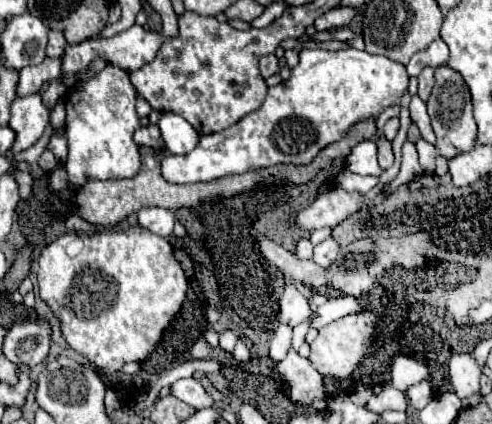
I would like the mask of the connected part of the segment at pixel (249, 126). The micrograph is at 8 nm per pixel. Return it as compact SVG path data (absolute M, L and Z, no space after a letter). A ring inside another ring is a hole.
M302 49L300 63L292 69L288 81L268 89L264 103L242 117L232 127L202 135L200 143L186 155L172 155L166 153L162 159L162 177L170 183L198 183L198 181L212 181L232 173L246 173L258 167L270 167L276 163L294 163L306 165L314 159L314 155L344 137L350 125L364 117L378 117L384 107L400 103L402 93L408 87L408 73L402 63L396 63L382 55L372 55L368 51L346 49L346 51L326 51L326 49Z

